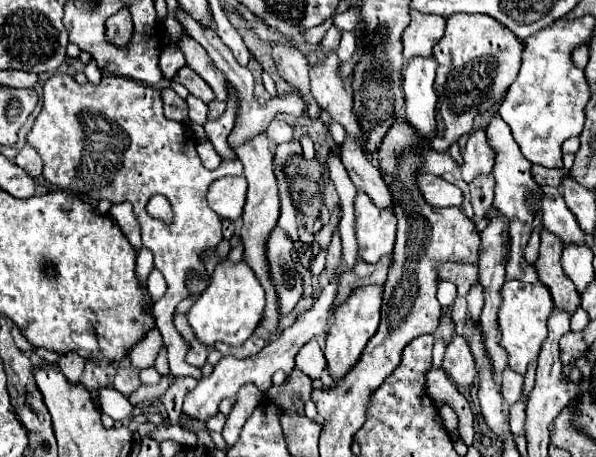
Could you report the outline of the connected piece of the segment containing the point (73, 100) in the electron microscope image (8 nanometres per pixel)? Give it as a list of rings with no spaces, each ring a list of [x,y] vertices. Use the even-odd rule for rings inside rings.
[[[63,73],[49,77],[43,85],[43,109],[37,115],[33,129],[27,135],[27,143],[37,149],[37,153],[41,155],[41,159],[45,163],[45,171],[43,171],[45,181],[49,181],[61,189],[69,189],[73,193],[83,193],[93,201],[109,199],[111,203],[129,201],[133,205],[135,215],[141,225],[143,245],[153,251],[155,267],[165,275],[165,281],[169,285],[167,293],[153,305],[157,329],[161,331],[163,345],[167,347],[169,369],[173,375],[191,375],[199,381],[201,369],[193,367],[185,361],[189,345],[185,343],[185,339],[177,333],[177,329],[173,325],[173,313],[175,313],[175,307],[179,305],[179,301],[191,297],[191,291],[187,289],[187,271],[195,269],[195,267],[197,267],[197,271],[205,271],[201,259],[197,259],[197,257],[203,251],[217,247],[219,241],[223,239],[221,217],[217,217],[217,213],[213,213],[213,209],[209,209],[207,199],[205,199],[207,187],[215,179],[225,177],[229,173],[241,175],[243,173],[241,161],[227,159],[215,171],[205,169],[195,151],[197,141],[195,141],[191,127],[187,129],[183,123],[171,121],[163,115],[163,101],[161,101],[157,89],[153,89],[149,85],[141,85],[133,79],[125,79],[125,77],[121,79],[121,77],[113,77],[107,73],[103,73],[103,79],[99,85],[91,85],[89,81],[79,85],[71,75],[63,75]],[[155,193],[161,193],[169,199],[173,213],[175,213],[175,221],[163,223],[159,219],[153,219],[147,213],[145,203]]]

